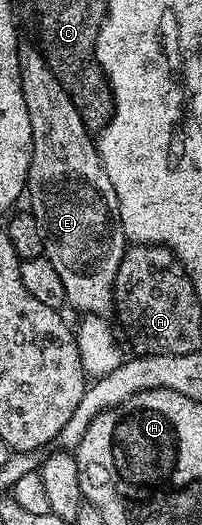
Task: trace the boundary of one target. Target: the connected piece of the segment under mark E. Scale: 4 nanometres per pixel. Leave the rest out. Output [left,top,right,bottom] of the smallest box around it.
[18,42,128,317]

